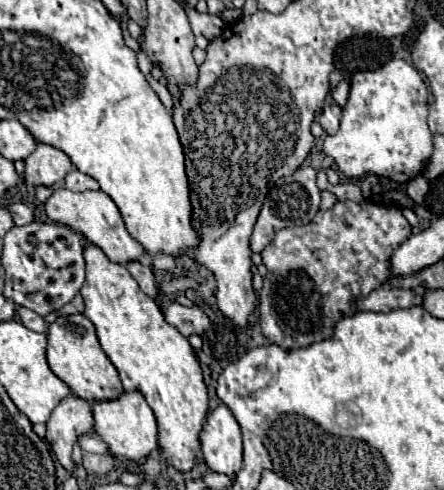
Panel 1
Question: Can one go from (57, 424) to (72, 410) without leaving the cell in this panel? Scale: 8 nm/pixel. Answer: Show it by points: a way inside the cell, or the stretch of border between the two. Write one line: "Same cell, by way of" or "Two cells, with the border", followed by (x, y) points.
Same cell, by way of (69, 423)

